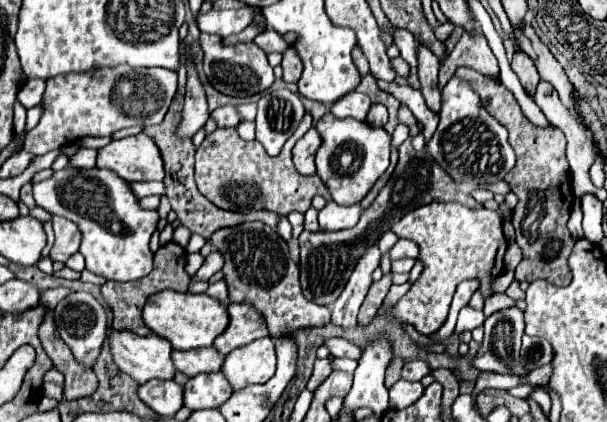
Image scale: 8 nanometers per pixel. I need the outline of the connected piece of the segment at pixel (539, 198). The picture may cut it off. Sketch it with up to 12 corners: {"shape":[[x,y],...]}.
{"shape":[[461,67],[517,153],[517,281],[571,281],[575,201],[557,127],[497,79]]}

